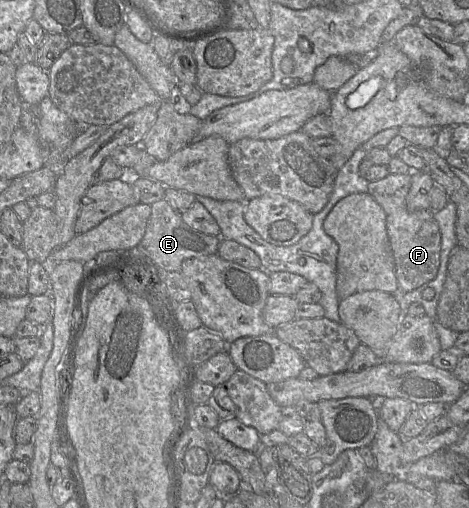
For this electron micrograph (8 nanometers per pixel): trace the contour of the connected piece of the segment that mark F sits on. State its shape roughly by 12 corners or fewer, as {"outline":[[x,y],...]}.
{"outline":[[410,174],[368,184],[386,214],[401,292],[435,279],[441,233],[406,206]]}

